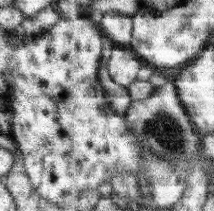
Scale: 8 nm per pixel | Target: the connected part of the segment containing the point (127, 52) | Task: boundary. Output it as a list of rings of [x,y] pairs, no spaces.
[[[121,46],[120,48],[109,49],[108,59],[111,76],[116,83],[132,88],[132,84],[140,78],[142,60],[131,47]]]

